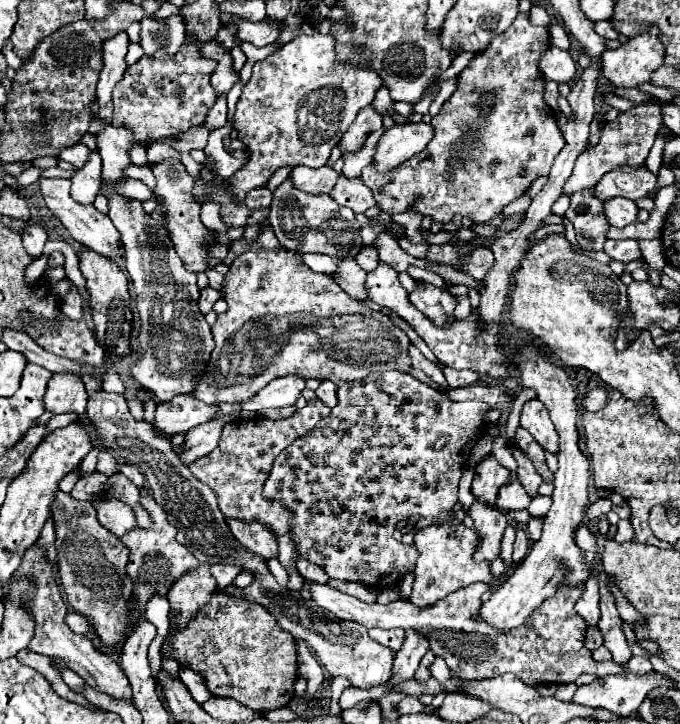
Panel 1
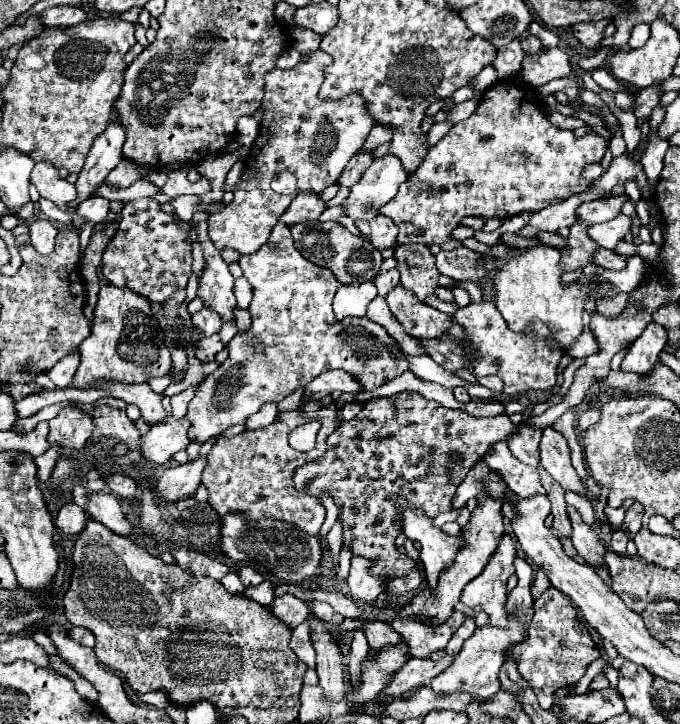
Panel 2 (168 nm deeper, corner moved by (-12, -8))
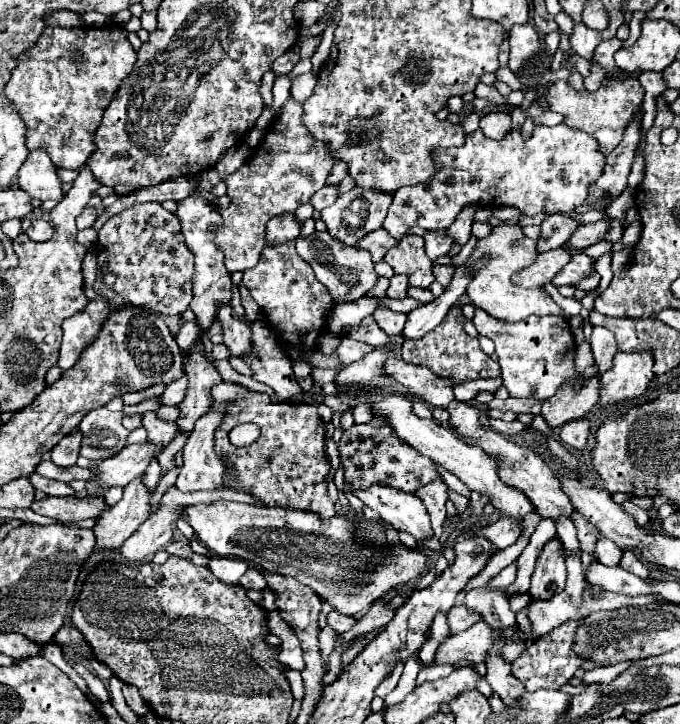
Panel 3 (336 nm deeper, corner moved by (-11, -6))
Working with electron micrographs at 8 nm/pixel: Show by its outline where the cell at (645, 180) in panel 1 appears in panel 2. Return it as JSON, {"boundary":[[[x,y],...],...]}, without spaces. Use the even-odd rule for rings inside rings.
{"boundary":[[[622,195],[622,197],[608,197],[608,199],[596,199],[596,201],[582,203],[582,205],[576,209],[576,219],[582,221],[582,223],[588,223],[588,225],[596,225],[596,223],[610,221],[610,219],[614,219],[616,215],[620,215],[622,203],[624,203],[626,199],[628,199],[628,197]]]}

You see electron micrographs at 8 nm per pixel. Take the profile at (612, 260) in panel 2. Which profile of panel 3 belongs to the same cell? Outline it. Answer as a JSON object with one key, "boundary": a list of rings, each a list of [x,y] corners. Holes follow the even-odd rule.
{"boundary":[[[573,253],[571,261],[555,275],[555,281],[553,285],[559,287],[559,285],[565,285],[565,283],[571,283],[571,285],[577,285],[581,283],[587,275],[591,275],[595,271],[595,259],[591,259],[589,255],[585,253]]]}

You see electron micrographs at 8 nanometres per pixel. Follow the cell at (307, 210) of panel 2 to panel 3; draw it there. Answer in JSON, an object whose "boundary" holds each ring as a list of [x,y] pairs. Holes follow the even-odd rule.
{"boundary":[[[293,213],[277,215],[267,223],[267,243],[285,243],[301,233],[301,223]]]}

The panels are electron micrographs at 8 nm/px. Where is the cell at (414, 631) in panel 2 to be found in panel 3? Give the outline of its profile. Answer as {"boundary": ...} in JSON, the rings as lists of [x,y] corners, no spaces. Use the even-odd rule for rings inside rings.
{"boundary":[[[457,605],[447,613],[447,623],[449,623],[449,635],[461,633],[465,629],[469,629],[475,621],[479,621],[479,613],[467,609],[465,605]]]}

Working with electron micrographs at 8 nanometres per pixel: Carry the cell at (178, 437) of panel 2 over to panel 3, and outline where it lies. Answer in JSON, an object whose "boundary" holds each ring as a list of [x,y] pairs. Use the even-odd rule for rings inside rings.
{"boundary":[[[145,441],[141,445],[125,445],[115,457],[109,457],[97,467],[97,483],[107,487],[125,487],[141,477],[149,463],[161,453],[161,445]]]}

